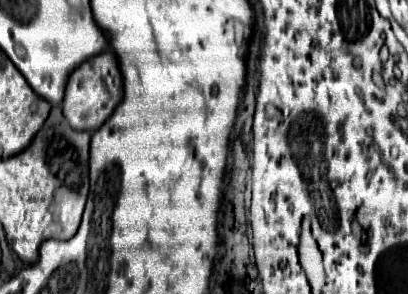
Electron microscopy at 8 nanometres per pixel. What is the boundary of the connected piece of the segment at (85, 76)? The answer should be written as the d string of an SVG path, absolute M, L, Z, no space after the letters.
M104 51L74 69L66 81L66 93L62 99L62 113L72 129L94 133L116 109L122 99L122 75L112 51Z

